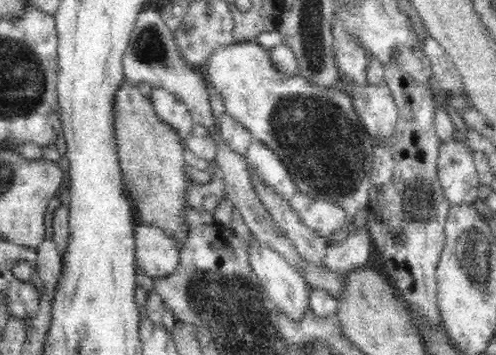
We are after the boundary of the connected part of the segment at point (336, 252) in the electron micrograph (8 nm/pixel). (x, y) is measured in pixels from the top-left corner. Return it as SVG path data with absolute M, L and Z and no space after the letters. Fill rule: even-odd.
M367 228L357 229L353 236L328 244L321 265L338 275L350 275L363 268L369 253L371 238Z

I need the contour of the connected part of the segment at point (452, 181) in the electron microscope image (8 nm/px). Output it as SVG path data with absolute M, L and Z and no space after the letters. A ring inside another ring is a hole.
M448 141L439 146L435 165L442 197L450 209L473 206L479 184L470 151L460 141Z

